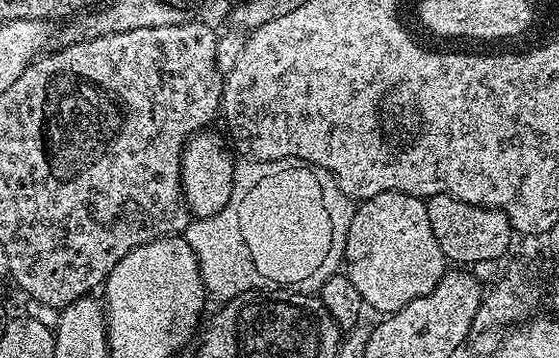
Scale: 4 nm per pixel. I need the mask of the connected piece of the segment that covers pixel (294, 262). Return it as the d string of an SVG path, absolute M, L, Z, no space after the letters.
M242 160L234 168L232 196L228 196L228 204L224 204L224 208L220 212L216 212L216 216L212 216L211 218L194 218L191 220L186 225L184 237L198 261L198 267L202 273L202 283L204 284L206 293L213 301L215 298L215 303L221 304L227 302L229 298L235 298L249 290L265 287L262 286L265 282L276 281L278 274L274 270L306 270L305 289L310 292L318 292L321 291L323 284L332 275L339 273L340 267L343 265L346 256L346 237L348 236L348 228L352 224L352 216L355 209L355 203L338 187L338 179L327 170L319 170L309 164L283 164L281 162Z

